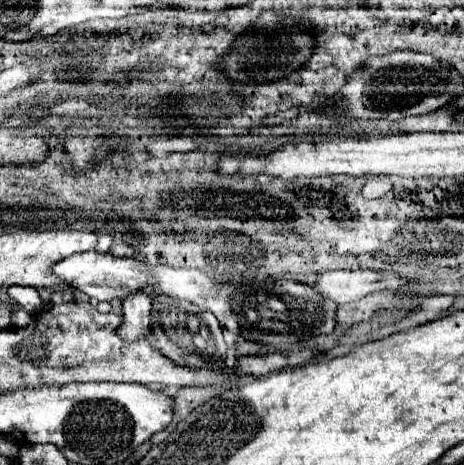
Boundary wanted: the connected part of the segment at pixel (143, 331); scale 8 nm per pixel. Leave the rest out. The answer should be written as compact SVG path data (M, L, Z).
M130 294L122 300L124 322L118 334L124 340L138 340L150 334L150 294Z

